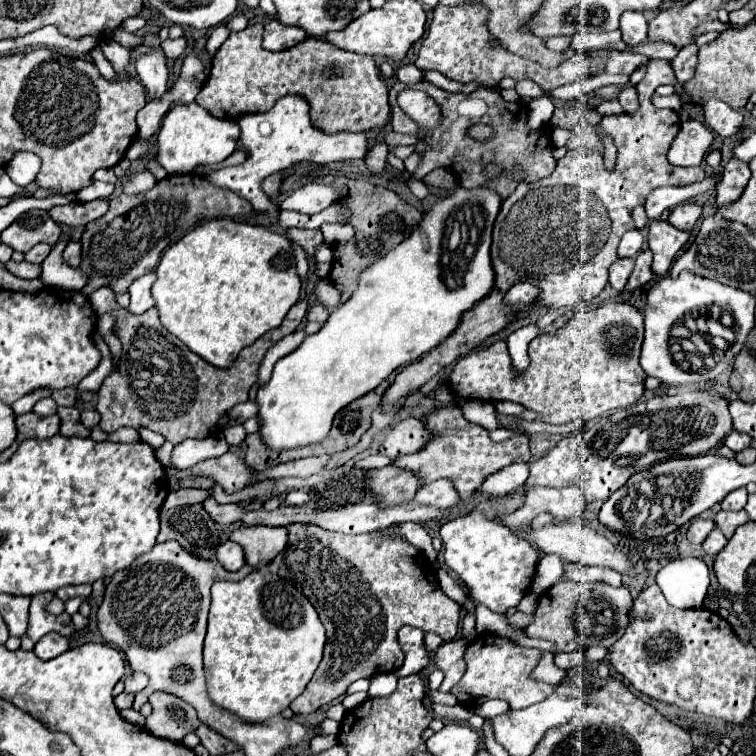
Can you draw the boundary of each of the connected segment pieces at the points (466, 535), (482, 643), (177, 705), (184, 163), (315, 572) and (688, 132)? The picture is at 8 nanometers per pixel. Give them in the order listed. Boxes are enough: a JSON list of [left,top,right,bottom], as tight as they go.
[[440,510,538,614],[450,634,554,708],[146,692,200,742],[158,102,240,174],[270,524,460,714],[668,120,714,166]]

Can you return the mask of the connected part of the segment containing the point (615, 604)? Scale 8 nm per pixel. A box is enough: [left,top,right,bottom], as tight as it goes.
[526,582,632,652]

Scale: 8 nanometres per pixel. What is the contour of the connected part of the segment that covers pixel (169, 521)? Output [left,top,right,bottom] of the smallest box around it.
[158,508,220,560]

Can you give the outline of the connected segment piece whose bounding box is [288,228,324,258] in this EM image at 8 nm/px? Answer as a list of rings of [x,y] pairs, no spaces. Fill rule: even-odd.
[[[290,228],[290,230],[288,230],[288,238],[292,238],[296,244],[300,244],[300,246],[306,250],[306,254],[308,254],[310,258],[314,256],[314,248],[316,248],[318,244],[324,242],[320,230],[300,230],[300,228]]]

